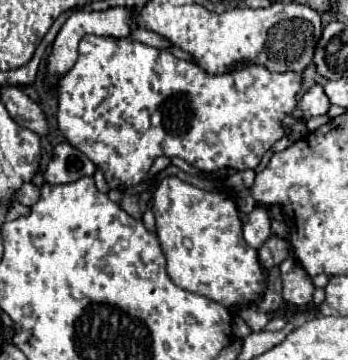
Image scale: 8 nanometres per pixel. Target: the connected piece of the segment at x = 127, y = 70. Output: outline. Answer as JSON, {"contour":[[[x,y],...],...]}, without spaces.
{"contour":[[[86,35],[80,41],[80,51],[78,51],[78,61],[76,65],[60,79],[58,83],[58,127],[62,135],[68,139],[68,143],[76,149],[80,149],[106,177],[106,183],[116,189],[124,183],[136,185],[142,183],[148,177],[148,171],[154,163],[156,157],[180,157],[186,163],[194,165],[196,169],[202,171],[214,171],[222,167],[232,167],[232,169],[256,169],[262,155],[282,137],[288,135],[288,127],[284,127],[284,119],[296,111],[298,107],[298,95],[302,89],[302,75],[296,71],[286,71],[286,73],[272,73],[262,65],[250,65],[242,71],[232,71],[232,73],[208,73],[196,63],[182,61],[174,57],[170,51],[162,51],[144,43],[138,43],[134,39],[110,39],[110,37],[98,37],[98,35]]]}

